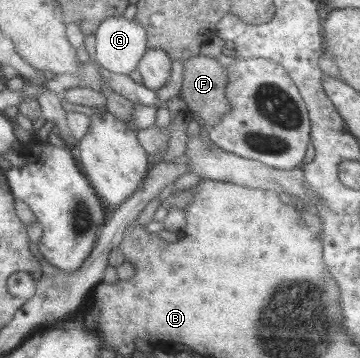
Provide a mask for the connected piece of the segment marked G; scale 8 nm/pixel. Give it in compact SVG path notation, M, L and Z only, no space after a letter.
M105 17L93 34L95 63L110 73L128 76L147 51L144 29L134 18Z

